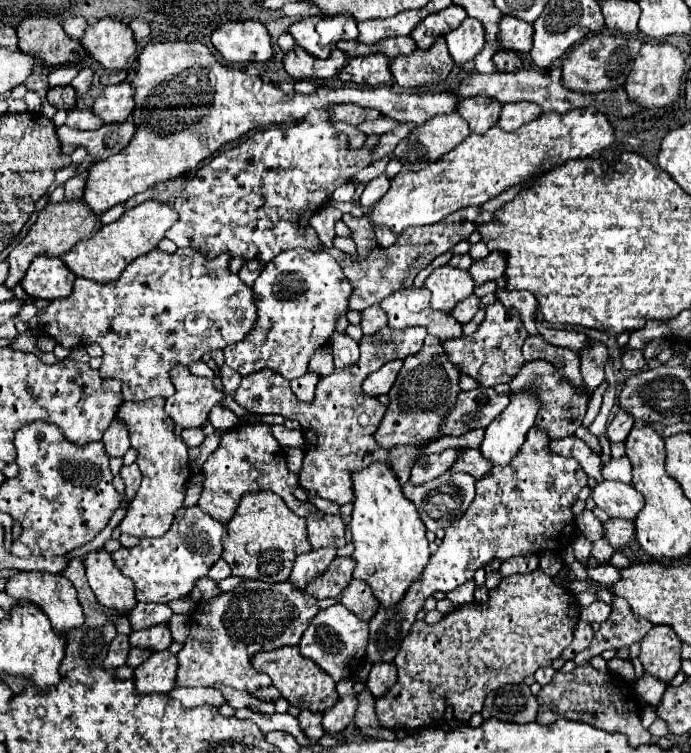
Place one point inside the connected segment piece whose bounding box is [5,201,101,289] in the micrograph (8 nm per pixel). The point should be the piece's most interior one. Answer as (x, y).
(59, 226)

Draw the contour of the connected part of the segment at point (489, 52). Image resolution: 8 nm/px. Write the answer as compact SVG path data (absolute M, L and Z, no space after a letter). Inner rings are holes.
M487 43L487 47L481 51L481 55L477 55L475 57L475 69L479 71L479 73L495 73L497 69L495 69L495 65L493 65L493 61L491 61L491 57L495 55L495 51L499 49L499 45L495 45L495 49Z

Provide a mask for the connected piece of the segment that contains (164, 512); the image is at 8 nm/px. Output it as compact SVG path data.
M153 397L145 401L131 401L123 403L117 411L117 417L127 425L131 447L137 451L137 465L143 473L141 487L127 509L127 515L117 525L119 533L127 533L133 537L161 537L169 531L175 513L181 509L185 499L185 487L191 475L189 459L187 459L187 445L175 437L173 429L175 423L163 411L165 399Z

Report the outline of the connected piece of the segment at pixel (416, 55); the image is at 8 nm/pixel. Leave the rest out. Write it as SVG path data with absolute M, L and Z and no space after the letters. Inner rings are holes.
M439 37L427 51L417 49L411 55L391 59L391 73L401 87L441 83L447 79L451 69L453 61L443 37Z

